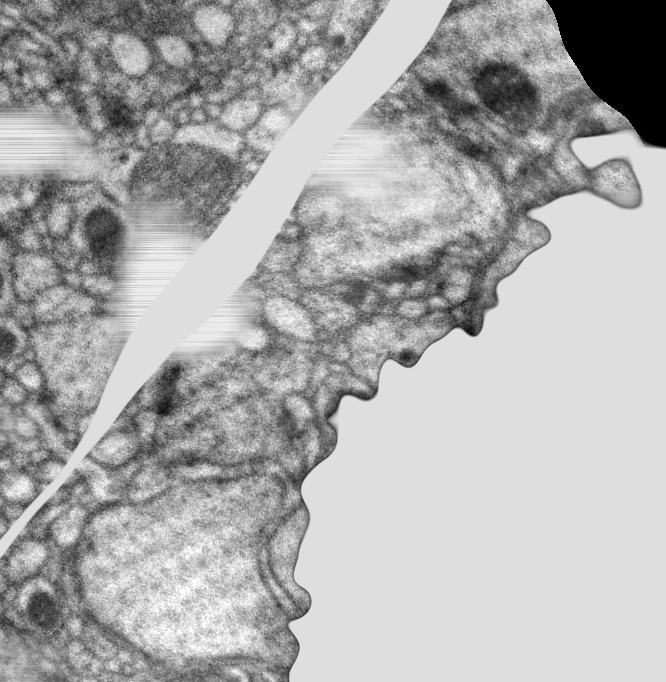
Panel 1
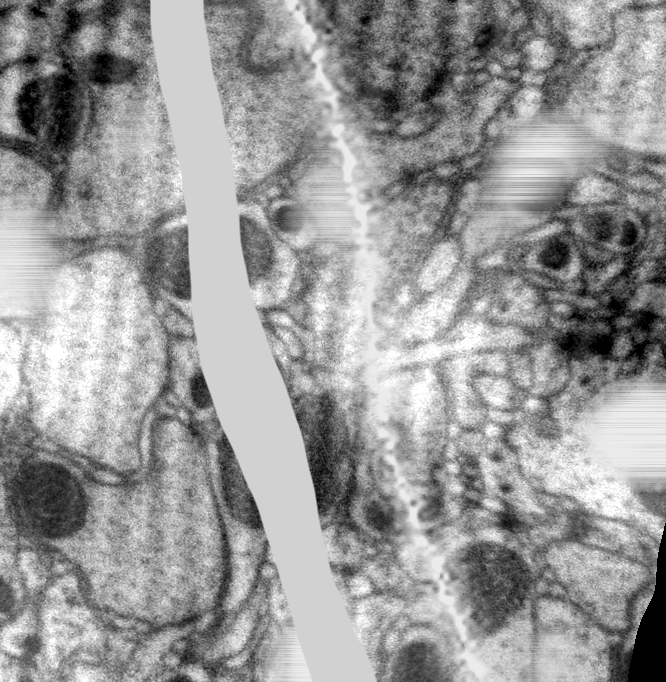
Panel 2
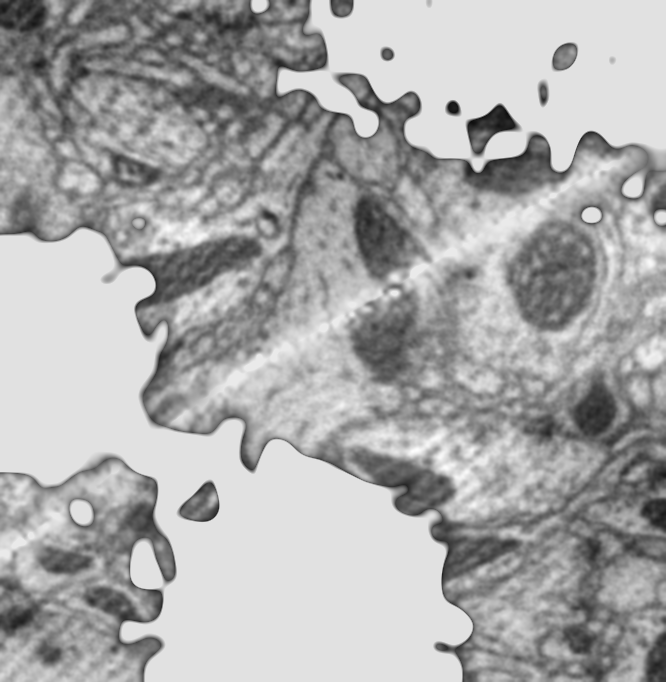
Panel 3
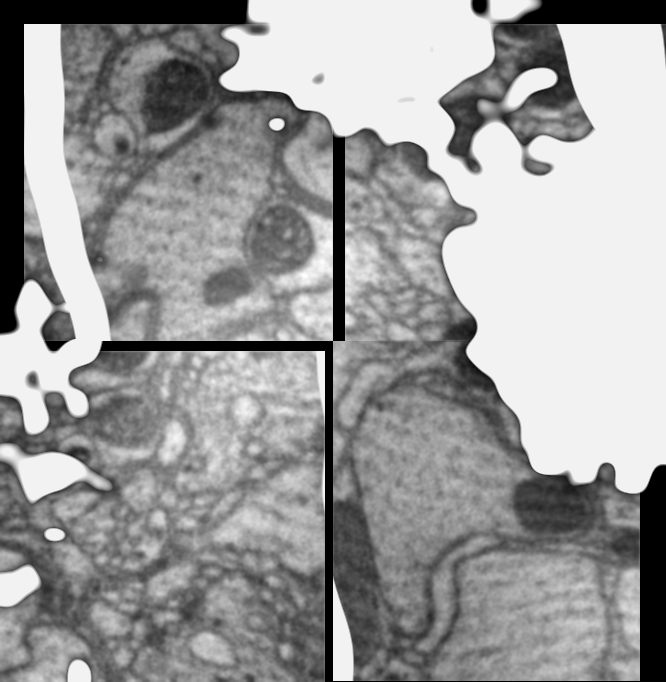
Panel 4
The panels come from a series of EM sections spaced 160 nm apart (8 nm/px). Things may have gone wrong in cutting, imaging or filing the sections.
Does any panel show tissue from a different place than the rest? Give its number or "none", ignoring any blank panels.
3

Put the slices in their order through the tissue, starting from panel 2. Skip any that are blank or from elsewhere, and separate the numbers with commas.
2, 4, 1

